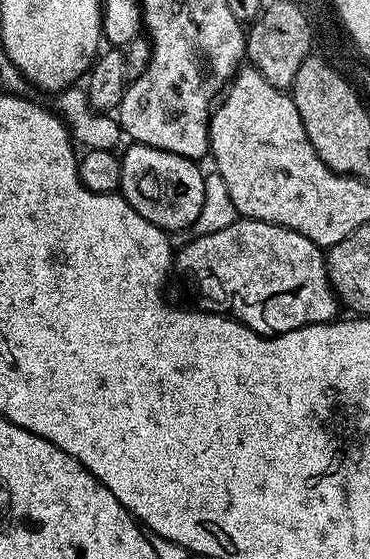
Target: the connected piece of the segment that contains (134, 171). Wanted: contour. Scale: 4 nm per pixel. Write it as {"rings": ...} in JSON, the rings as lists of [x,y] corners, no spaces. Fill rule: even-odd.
{"rings":[[[129,144],[128,150],[123,150],[122,183],[119,192],[124,200],[138,211],[150,223],[165,231],[172,229],[191,230],[198,219],[198,211],[202,211],[204,198],[205,174],[195,160],[182,155],[174,155],[170,151],[155,149],[149,145]]]}

